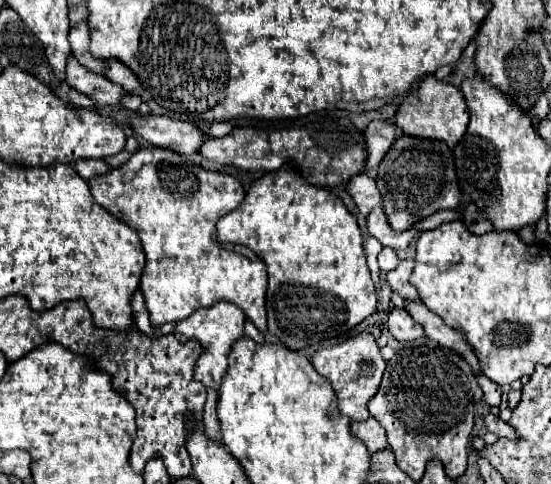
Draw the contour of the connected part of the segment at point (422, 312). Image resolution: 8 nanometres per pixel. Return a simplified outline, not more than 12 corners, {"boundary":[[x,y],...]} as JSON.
{"boundary":[[407,302],[407,312],[437,344],[453,350],[483,374],[475,350],[423,302]]}

